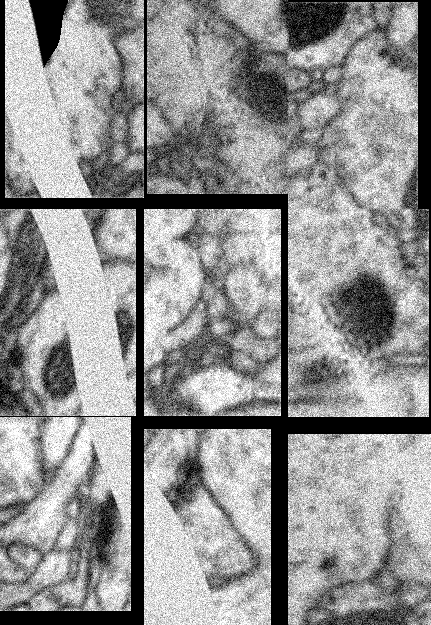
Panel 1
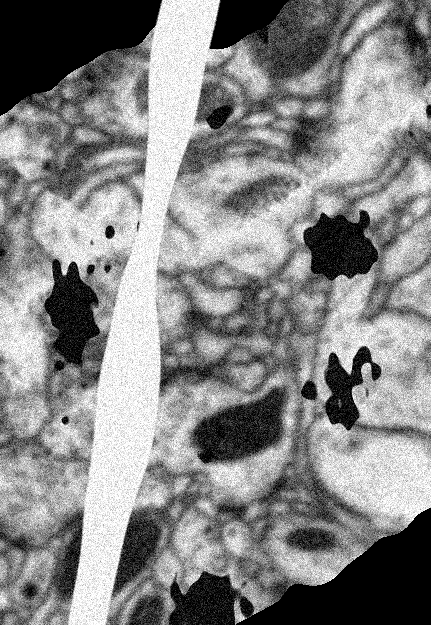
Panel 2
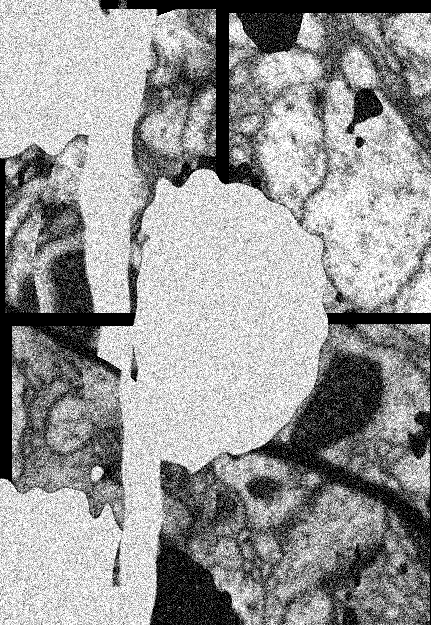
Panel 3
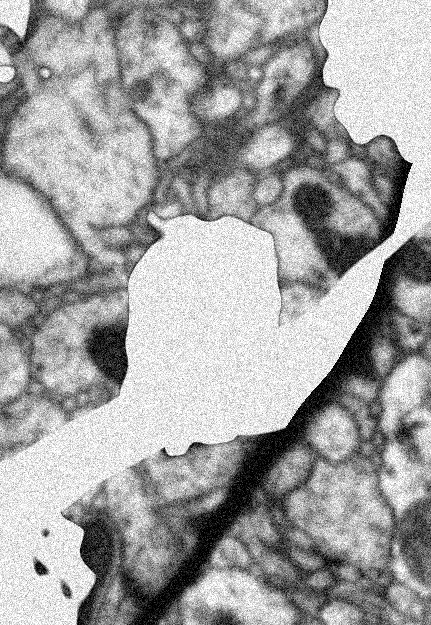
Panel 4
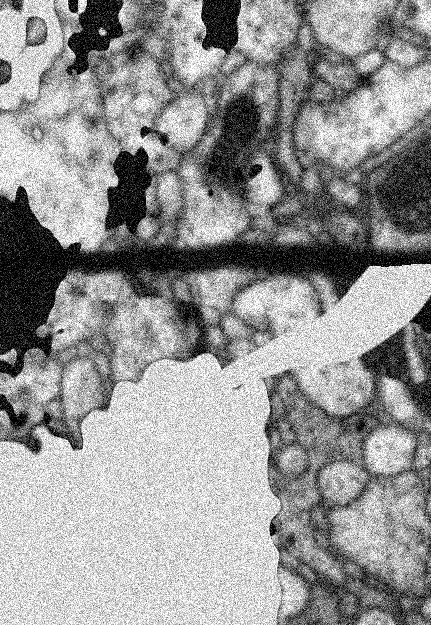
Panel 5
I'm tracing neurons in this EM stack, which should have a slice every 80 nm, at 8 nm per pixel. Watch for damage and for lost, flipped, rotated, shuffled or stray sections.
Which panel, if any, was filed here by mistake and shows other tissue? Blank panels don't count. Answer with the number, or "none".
none

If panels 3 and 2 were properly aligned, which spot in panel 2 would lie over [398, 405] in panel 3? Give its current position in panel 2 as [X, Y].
[240, 472]

